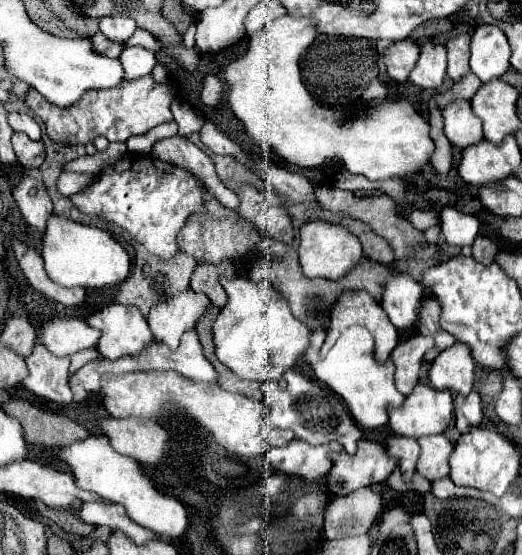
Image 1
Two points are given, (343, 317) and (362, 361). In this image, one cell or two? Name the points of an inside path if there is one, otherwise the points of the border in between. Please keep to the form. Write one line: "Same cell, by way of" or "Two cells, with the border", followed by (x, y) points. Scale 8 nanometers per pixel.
Two cells, with the border (335, 346), (341, 333), (345, 333), (345, 331), (350, 330), (354, 326), (365, 328), (374, 339), (373, 355), (377, 361), (382, 362)

